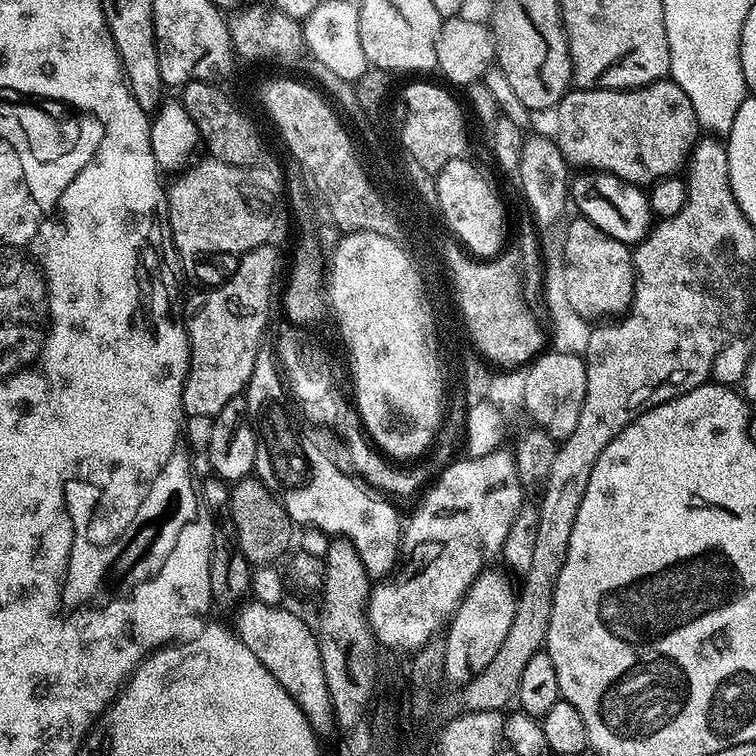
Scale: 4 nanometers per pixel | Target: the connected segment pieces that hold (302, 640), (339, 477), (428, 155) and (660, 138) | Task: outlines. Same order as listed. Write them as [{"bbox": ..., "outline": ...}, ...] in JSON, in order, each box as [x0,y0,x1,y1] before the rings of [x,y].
[{"bbox":[234,603,336,733],"outline":[[[245,603],[239,609],[240,618],[234,626],[246,650],[250,650],[250,654],[254,654],[254,658],[260,660],[262,666],[270,670],[270,674],[274,674],[276,681],[284,687],[286,694],[290,694],[290,698],[294,698],[305,719],[311,722],[317,733],[333,730],[336,723],[335,710],[330,690],[326,690],[320,642],[313,625],[311,628],[302,617],[295,616],[290,609],[284,608],[285,606],[251,603]]]},{"bbox":[254,450,402,577],"outline":[[[256,450],[256,466],[254,472],[263,484],[267,484],[273,492],[279,495],[280,501],[283,502],[289,518],[292,519],[293,525],[313,524],[318,531],[329,532],[327,534],[329,537],[345,536],[346,539],[352,540],[354,546],[360,551],[360,557],[366,566],[369,577],[391,577],[402,556],[402,516],[400,520],[395,506],[390,501],[383,500],[380,497],[383,495],[373,494],[355,475],[349,474],[343,467],[340,469],[335,462],[336,460],[331,455],[327,456],[324,462],[316,468],[316,474],[312,476],[316,480],[308,480],[304,486],[296,486],[296,482],[290,482],[288,484],[284,480],[280,480],[280,486],[278,486],[278,478],[274,476],[274,470],[270,470],[270,456],[266,454],[266,450]]]},{"bbox":[399,82,468,173],"outline":[[[424,82],[412,84],[404,92],[403,111],[409,113],[407,129],[399,143],[421,163],[427,172],[437,173],[446,162],[461,159],[468,148],[468,128],[464,125],[464,112],[448,88],[443,92]]]},{"bbox":[554,78,702,186],"outline":[[[671,78],[656,80],[645,88],[569,90],[554,115],[554,139],[569,165],[577,164],[580,170],[597,168],[597,173],[641,186],[677,175],[687,165],[702,132],[690,98]]]}]

